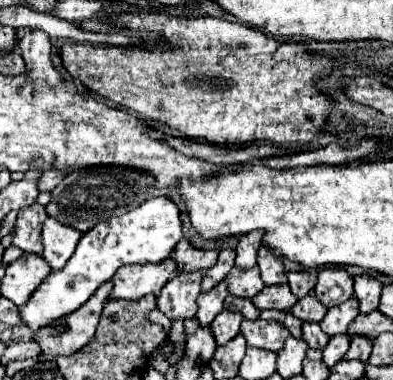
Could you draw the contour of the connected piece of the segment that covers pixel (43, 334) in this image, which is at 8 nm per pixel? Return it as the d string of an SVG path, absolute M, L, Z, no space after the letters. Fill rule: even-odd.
M111 281L103 283L103 287L99 287L99 291L95 291L95 295L87 303L83 303L83 307L79 307L79 311L57 319L55 325L47 325L35 331L33 339L41 347L39 361L55 361L57 357L67 357L83 349L95 335L109 291Z

